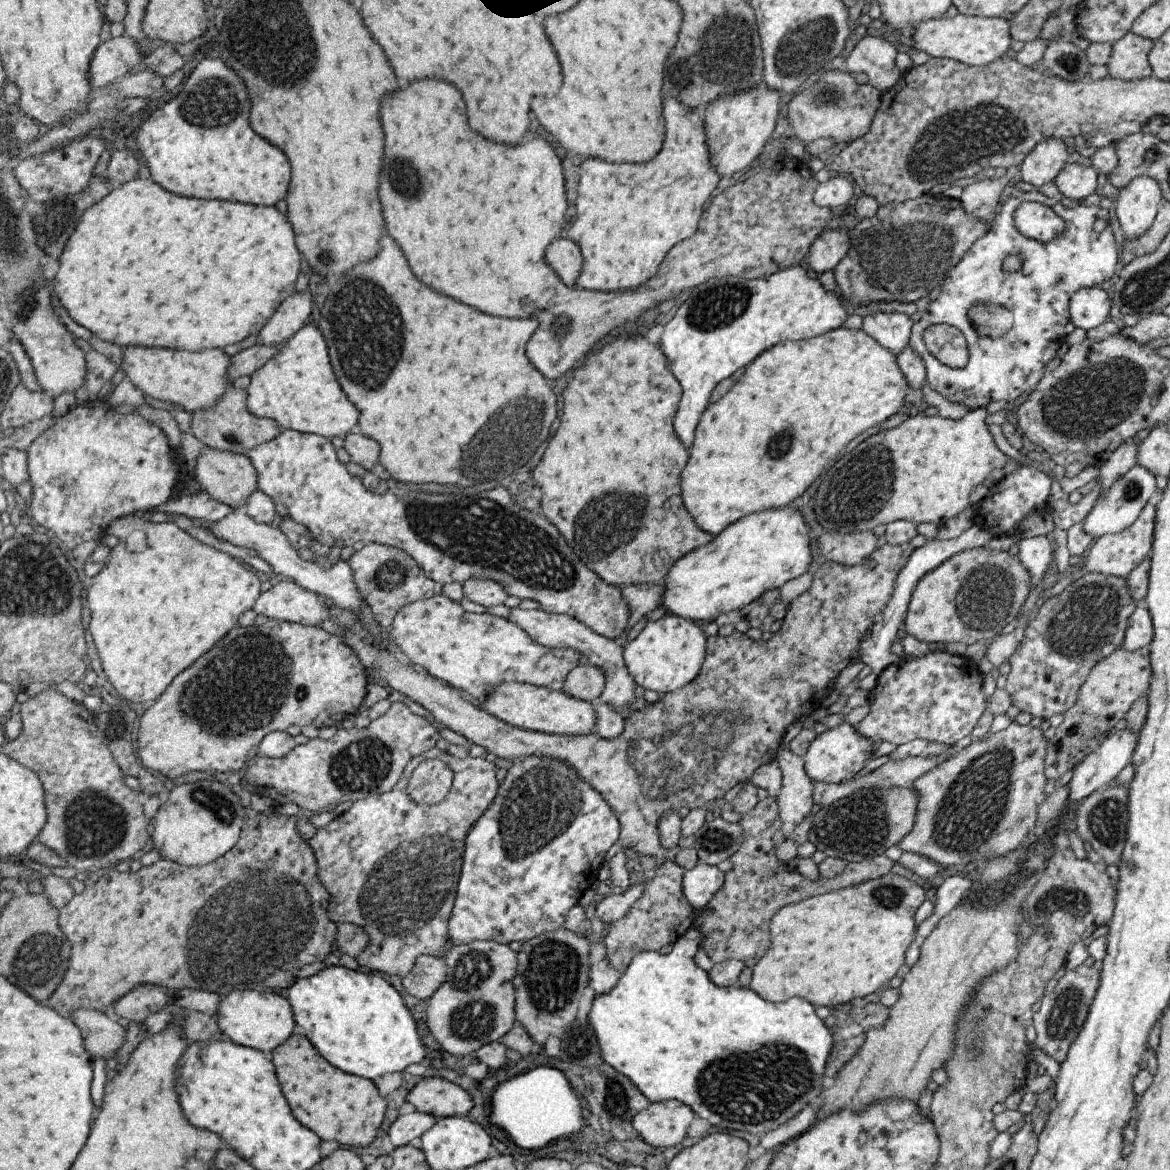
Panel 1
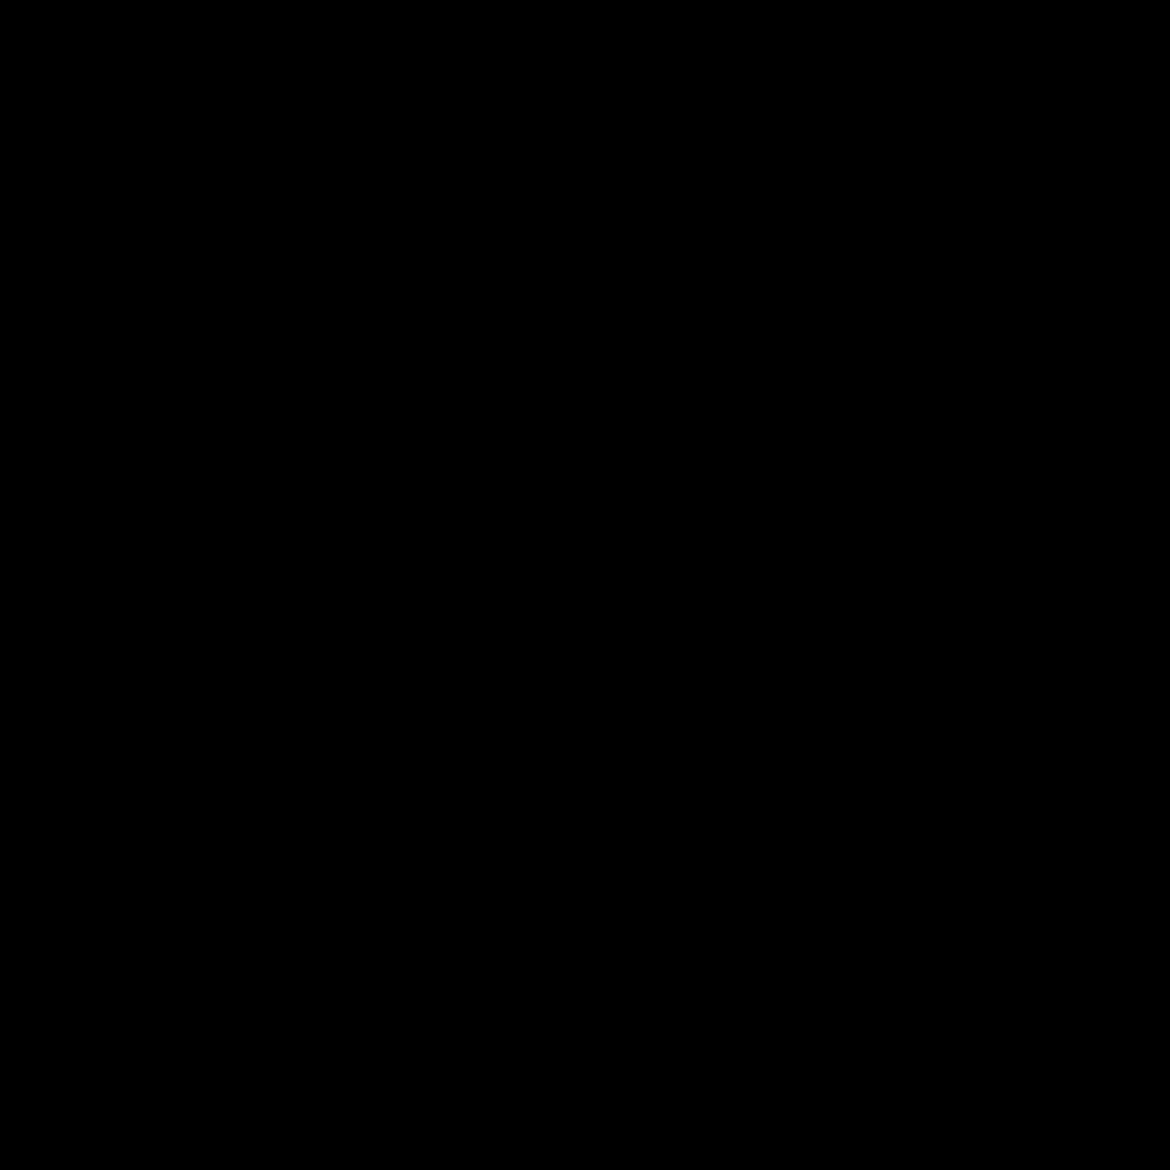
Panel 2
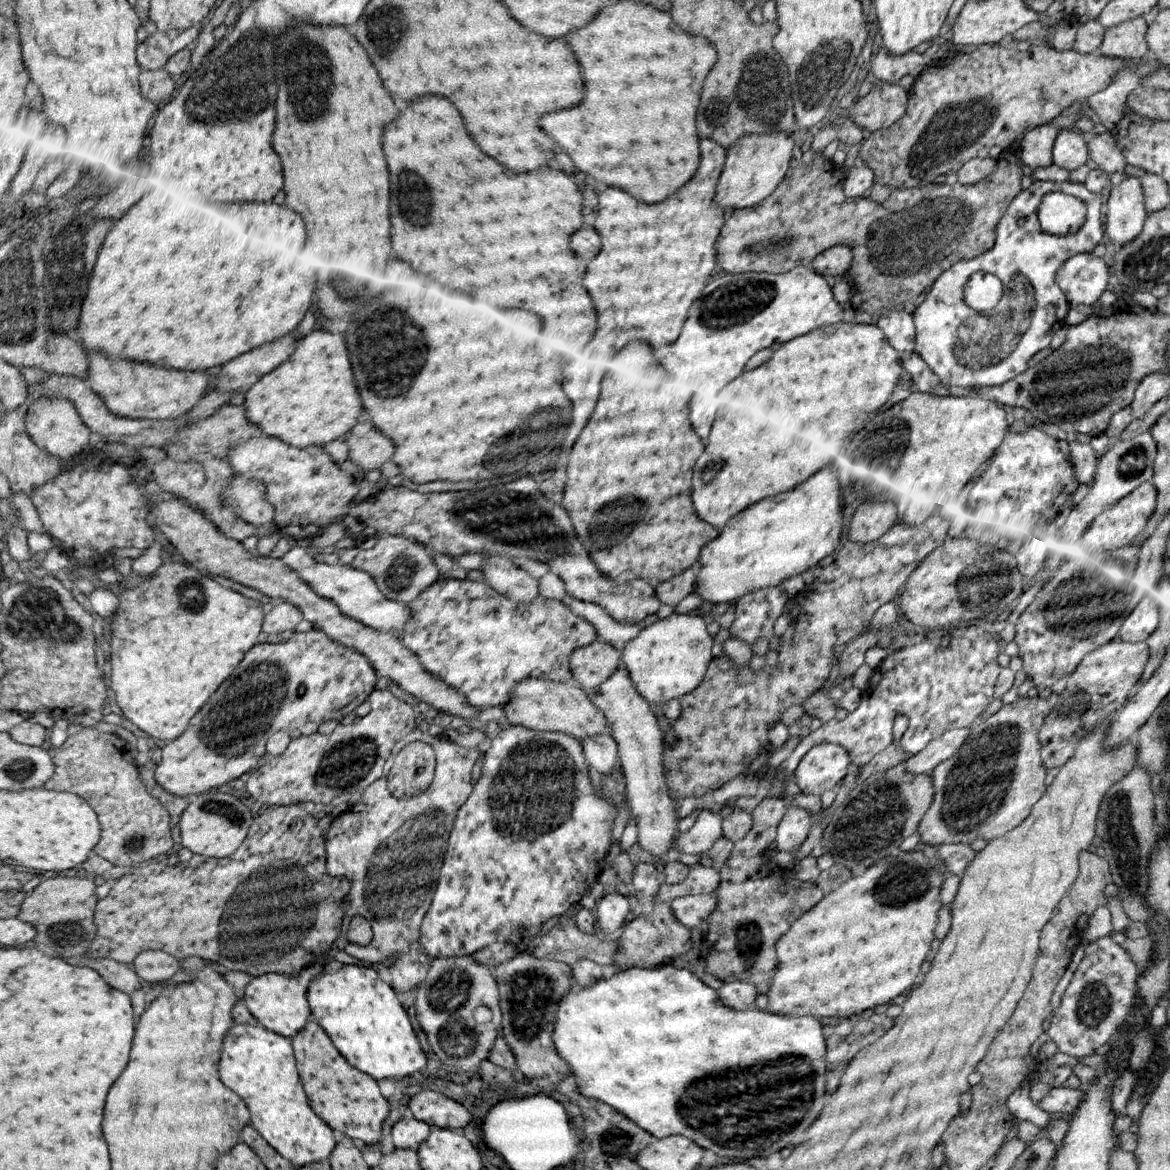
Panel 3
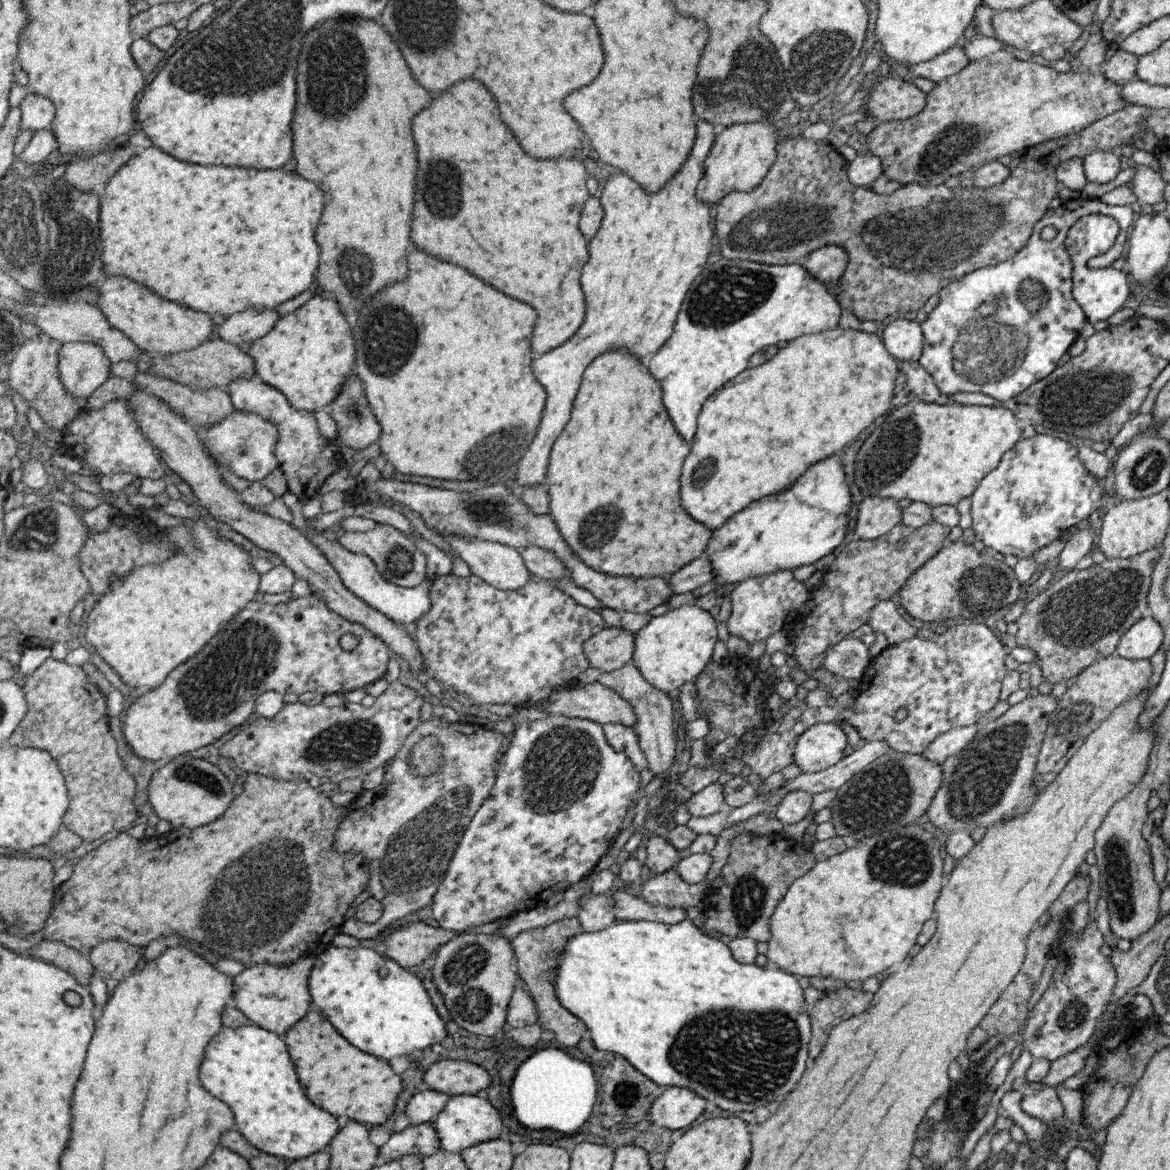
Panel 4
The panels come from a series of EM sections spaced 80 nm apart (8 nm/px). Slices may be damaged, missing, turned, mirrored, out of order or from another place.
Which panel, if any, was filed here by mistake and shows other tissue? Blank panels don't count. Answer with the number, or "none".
none

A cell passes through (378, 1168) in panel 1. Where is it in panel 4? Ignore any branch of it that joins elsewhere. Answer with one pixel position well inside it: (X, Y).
(421, 1139)

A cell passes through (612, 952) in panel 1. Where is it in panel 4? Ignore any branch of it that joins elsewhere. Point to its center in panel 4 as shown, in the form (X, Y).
(667, 889)

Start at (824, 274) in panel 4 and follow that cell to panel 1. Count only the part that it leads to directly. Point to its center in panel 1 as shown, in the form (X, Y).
(825, 255)

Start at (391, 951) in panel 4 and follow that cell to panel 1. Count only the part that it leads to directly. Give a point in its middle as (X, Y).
(430, 974)

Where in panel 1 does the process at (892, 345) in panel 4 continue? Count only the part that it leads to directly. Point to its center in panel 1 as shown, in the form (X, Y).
(893, 330)

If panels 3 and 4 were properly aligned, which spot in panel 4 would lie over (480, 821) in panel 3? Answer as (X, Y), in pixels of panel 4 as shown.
(503, 804)

